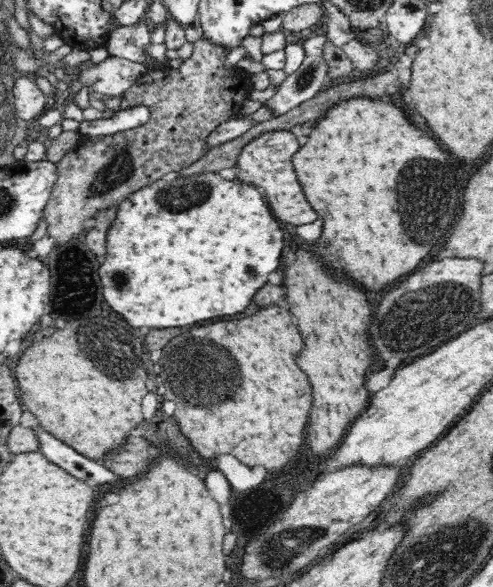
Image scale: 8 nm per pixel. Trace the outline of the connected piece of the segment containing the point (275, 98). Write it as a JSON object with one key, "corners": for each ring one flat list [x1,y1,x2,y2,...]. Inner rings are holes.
{"corners":[[321,33,305,39,302,44,305,56,300,67,293,74,287,74,277,92,265,102,275,115,282,115,311,100,325,87,328,64,324,49,328,41,327,36]]}

